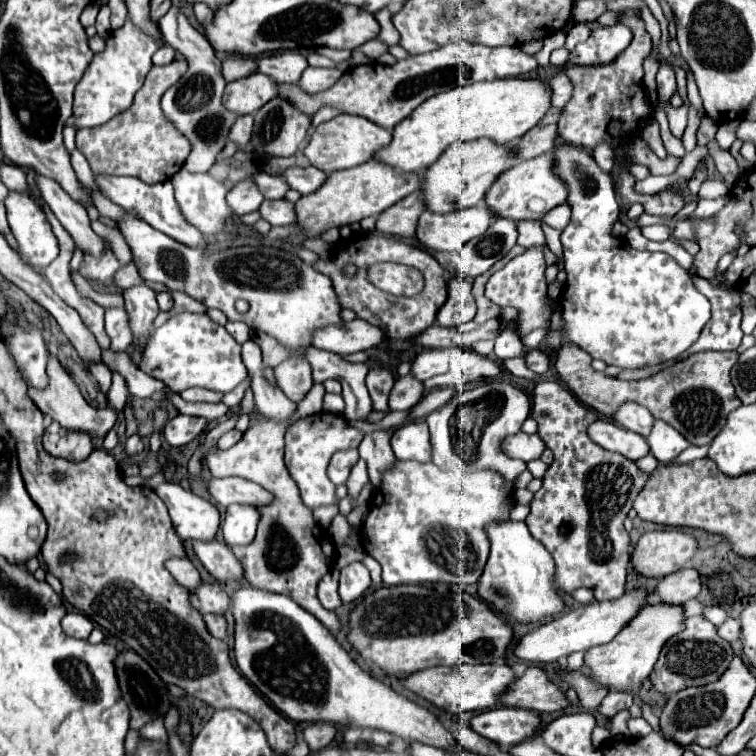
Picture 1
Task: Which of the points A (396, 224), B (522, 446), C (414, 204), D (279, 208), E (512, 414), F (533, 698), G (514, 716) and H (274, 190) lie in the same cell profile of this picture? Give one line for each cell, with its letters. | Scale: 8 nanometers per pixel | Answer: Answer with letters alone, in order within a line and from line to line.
A C
B
D
E
F
G
H

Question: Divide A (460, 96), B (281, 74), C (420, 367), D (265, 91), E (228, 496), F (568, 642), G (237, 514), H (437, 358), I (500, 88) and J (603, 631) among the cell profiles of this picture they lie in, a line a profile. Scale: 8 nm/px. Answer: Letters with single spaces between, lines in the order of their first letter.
A I
B
C H
D
E
F J
G

